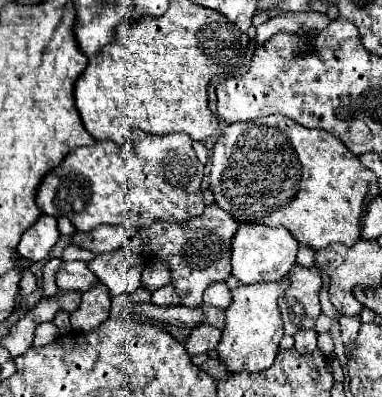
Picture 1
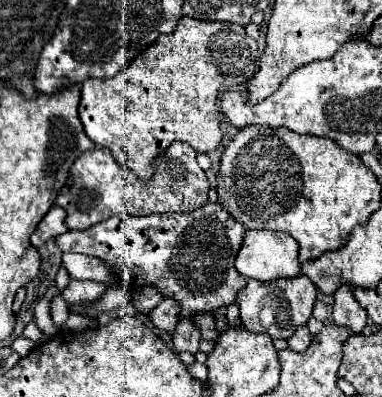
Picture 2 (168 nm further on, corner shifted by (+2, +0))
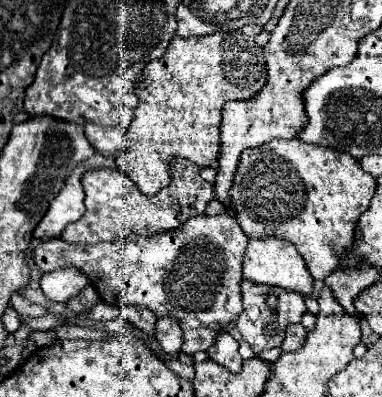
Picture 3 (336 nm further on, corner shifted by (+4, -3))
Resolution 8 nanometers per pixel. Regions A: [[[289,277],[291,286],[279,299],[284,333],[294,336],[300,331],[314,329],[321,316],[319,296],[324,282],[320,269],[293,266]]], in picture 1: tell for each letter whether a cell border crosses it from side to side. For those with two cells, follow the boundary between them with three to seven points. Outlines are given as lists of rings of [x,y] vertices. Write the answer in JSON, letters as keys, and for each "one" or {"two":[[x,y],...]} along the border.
{"A":"one"}

